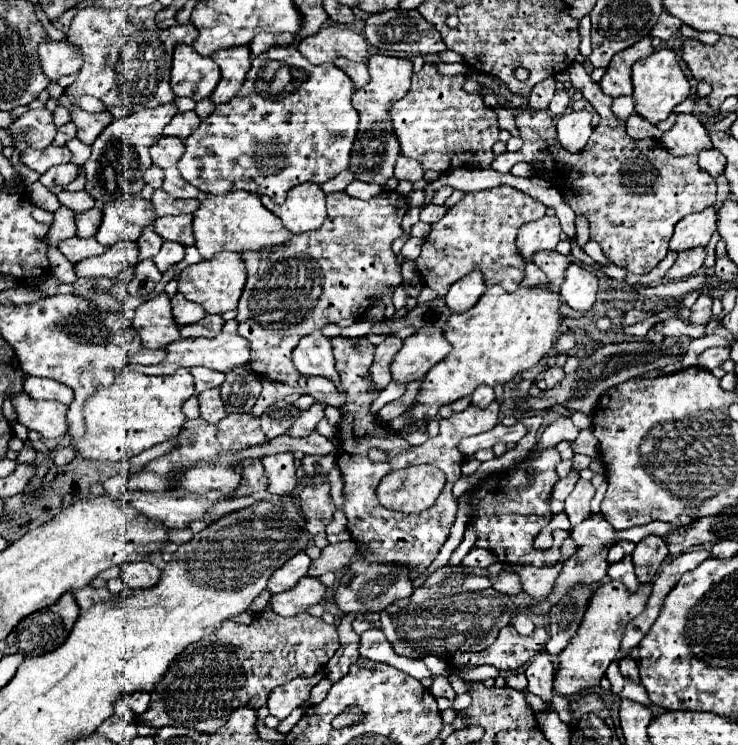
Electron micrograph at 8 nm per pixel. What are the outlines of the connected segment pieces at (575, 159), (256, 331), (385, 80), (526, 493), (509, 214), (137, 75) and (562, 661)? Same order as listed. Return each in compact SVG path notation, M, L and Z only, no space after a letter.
M573 64L569 68L569 76L571 76L571 84L573 88L577 88L585 100L591 102L591 106L597 110L597 114L601 116L601 122L599 126L593 130L593 136L589 138L587 146L583 152L579 154L571 154L571 152L565 152L557 142L555 142L555 126L553 126L553 118L547 114L547 112L533 112L533 110L523 110L523 106L527 104L525 98L521 96L513 96L503 84L501 80L497 78L491 78L491 76L485 76L485 74L469 74L473 80L477 80L479 84L485 84L485 86L491 86L497 94L503 94L511 104L511 112L515 114L515 120L517 120L517 128L521 132L521 140L523 140L523 146L517 150L517 152L503 152L499 156L493 158L491 162L491 168L497 170L497 172L509 172L517 162L529 162L529 164L539 164L543 166L543 170L549 170L549 172L559 172L559 182L555 178L551 178L551 182L555 182L555 186L565 192L567 182L567 172L569 168L577 168L581 172L581 178L573 182L573 188L579 192L575 194L573 190L567 190L569 194L569 206L575 210L575 214L585 214L589 224L591 224L591 240L595 240L601 250L605 252L607 260L615 266L621 266L629 272L635 272L635 274L647 274L651 272L665 256L667 256L667 244L673 236L673 228L675 224L685 218L687 214L693 214L693 212L701 212L709 206L713 206L715 202L715 178L711 178L707 172L701 172L701 168L697 166L697 156L681 156L681 158L675 158L671 156L669 152L665 152L665 148L661 148L661 144L657 140L631 140L627 134L625 134L625 124L617 122L617 118L613 116L611 112L611 102L613 98L611 96L605 96L599 88L599 84L593 84L591 76L585 72L585 68L581 64Z
M383 190L379 196L369 200L351 198L347 192L333 192L327 194L327 220L319 230L305 232L305 236L293 236L291 242L281 248L241 254L247 266L247 284L239 300L237 320L239 330L243 330L243 336L251 344L249 364L259 376L287 386L297 386L301 374L291 362L291 352L303 336L321 330L325 324L337 324L339 328L351 326L381 298L385 290L401 284L401 266L395 260L391 244L403 234L401 220L407 210L407 198L395 190Z
M375 54L369 58L369 74L371 74L371 82L365 88L357 90L351 100L353 108L359 112L359 128L355 134L353 148L351 148L349 170L353 172L355 180L385 186L387 180L393 176L397 158L401 156L401 146L393 132L389 110L393 102L401 100L409 92L413 64L411 60L405 60L405 58L391 58L391 56Z
M545 448L543 452L539 452L531 460L531 466L535 470L535 482L533 484L527 484L525 464L519 464L519 466L489 474L467 496L467 502L471 506L471 512L469 512L471 520L467 522L467 526L471 526L477 534L477 542L475 542L477 548L485 548L485 550L495 552L497 560L503 562L505 566L549 566L549 564L557 564L557 560L561 558L559 546L569 536L569 532L555 530L553 532L553 548L545 550L545 552L535 550L533 540L541 532L541 528L547 526L553 518L551 508L549 508L549 500L551 500L551 490L559 480L557 472L555 472L555 466L559 462L561 462L559 452L555 448Z
M497 186L489 190L469 192L463 202L449 208L443 220L432 224L423 250L415 260L421 280L429 288L437 290L439 296L445 296L453 282L479 268L485 276L487 286L499 284L509 292L517 290L525 276L525 264L521 264L521 256L517 256L515 248L517 230L523 224L539 220L543 216L545 206L513 186Z
M155 2L145 8L131 8L129 12L103 10L95 6L77 10L67 40L81 50L83 64L77 82L65 88L65 96L71 102L77 96L95 96L107 108L121 106L129 112L141 112L173 102L175 94L169 86L173 48L179 44L193 44L199 32L193 24L179 24L167 30L157 28L155 12L161 8L163 6Z
M617 582L601 584L597 588L585 612L585 618L579 626L577 636L559 654L559 662L555 670L555 684L553 684L557 694L575 696L589 688L599 686L599 680L603 678L605 670L609 668L609 664L615 660L619 652L625 626L629 624L629 620L633 620L633 616L643 612L647 596L649 596L649 584L641 584L641 588L635 594L625 592L625 588L621 588L621 584Z

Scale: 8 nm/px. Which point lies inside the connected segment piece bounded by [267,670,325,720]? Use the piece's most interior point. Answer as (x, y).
(283, 700)

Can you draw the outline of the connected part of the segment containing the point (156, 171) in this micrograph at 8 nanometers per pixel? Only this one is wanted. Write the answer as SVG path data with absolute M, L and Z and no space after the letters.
M151 166L149 172L145 172L145 182L153 188L161 188L163 184L163 170L159 166Z

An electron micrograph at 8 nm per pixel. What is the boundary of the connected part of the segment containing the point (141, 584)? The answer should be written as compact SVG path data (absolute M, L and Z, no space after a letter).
M149 560L123 566L123 580L129 590L153 588L159 582L159 578L161 578L161 570L153 566Z

